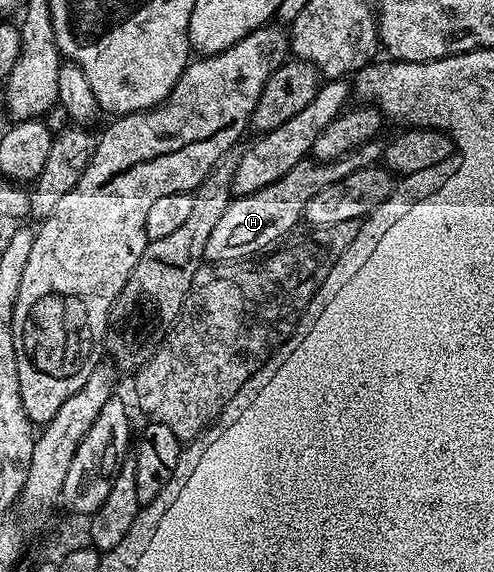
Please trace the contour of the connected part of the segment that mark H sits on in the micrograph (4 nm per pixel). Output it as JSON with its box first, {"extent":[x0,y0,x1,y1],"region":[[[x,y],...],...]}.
{"extent":[203,139,384,261],"region":[[[378,139],[368,140],[366,144],[339,160],[320,162],[308,158],[297,162],[297,166],[293,166],[293,170],[288,170],[286,174],[281,174],[277,182],[253,194],[235,196],[231,204],[225,206],[225,214],[217,218],[217,226],[213,226],[213,231],[209,234],[203,255],[204,261],[242,260],[278,245],[288,232],[296,231],[298,224],[295,223],[303,220],[303,211],[305,206],[309,206],[309,198],[321,194],[325,186],[333,186],[333,182],[341,182],[341,178],[353,174],[358,168],[378,165],[382,161],[383,152],[384,145]]]}

